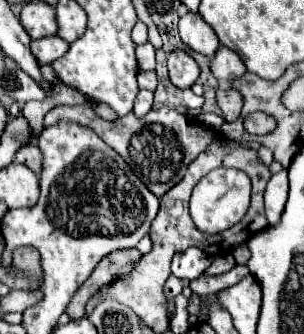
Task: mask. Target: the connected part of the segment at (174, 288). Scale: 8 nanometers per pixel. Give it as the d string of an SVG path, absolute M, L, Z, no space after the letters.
M170 277L170 279L166 281L166 285L164 285L164 293L166 293L166 297L168 297L168 317L174 315L174 309L176 309L176 305L174 305L174 297L178 297L178 295L182 293L184 287L188 287L188 281L178 279L178 277Z

